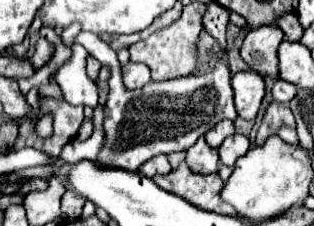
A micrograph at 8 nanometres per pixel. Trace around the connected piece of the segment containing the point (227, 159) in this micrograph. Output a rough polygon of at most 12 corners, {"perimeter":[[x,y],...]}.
{"perimeter":[[242,134],[228,136],[220,146],[220,162],[234,166],[250,148]]}

